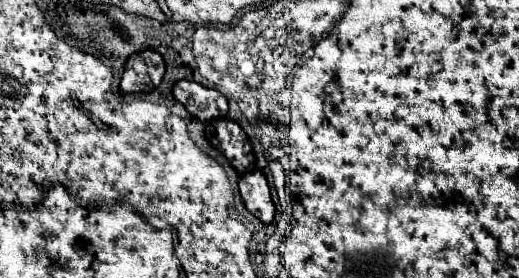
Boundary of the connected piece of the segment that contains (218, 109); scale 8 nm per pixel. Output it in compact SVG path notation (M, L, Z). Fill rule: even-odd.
M180 80L180 82L176 82L172 94L200 122L208 122L208 120L214 120L214 118L224 118L228 114L226 98L218 90L204 88L196 82Z

